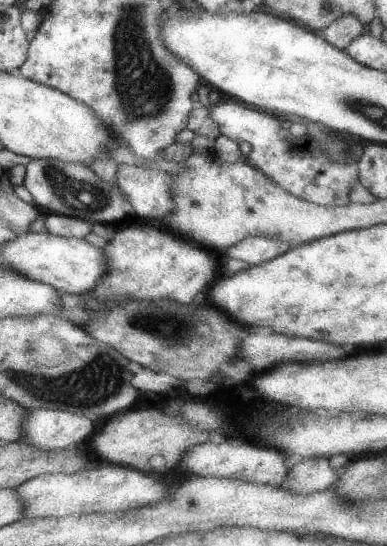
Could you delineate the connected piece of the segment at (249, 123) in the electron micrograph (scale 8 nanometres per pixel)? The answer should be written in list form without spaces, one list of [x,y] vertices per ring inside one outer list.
[[[233,99],[213,104],[209,116],[219,126],[219,132],[223,136],[236,143],[248,142],[251,149],[246,155],[247,162],[267,174],[283,190],[295,194],[297,198],[328,207],[344,207],[350,203],[348,194],[351,186],[358,181],[357,162],[363,154],[362,146],[347,145],[347,152],[351,156],[343,162],[333,162],[321,152],[321,148],[315,140],[309,138],[309,134],[295,137],[288,129],[281,128],[280,116],[276,113],[249,108]]]

